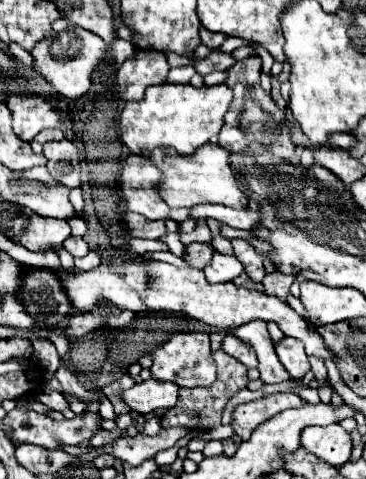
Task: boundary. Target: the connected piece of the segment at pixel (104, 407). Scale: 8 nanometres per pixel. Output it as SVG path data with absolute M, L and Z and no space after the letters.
M92 390L94 394L100 398L100 410L99 413L104 419L111 419L115 420L116 415L113 410L113 406L111 402L108 400L108 398L103 394L101 390Z

